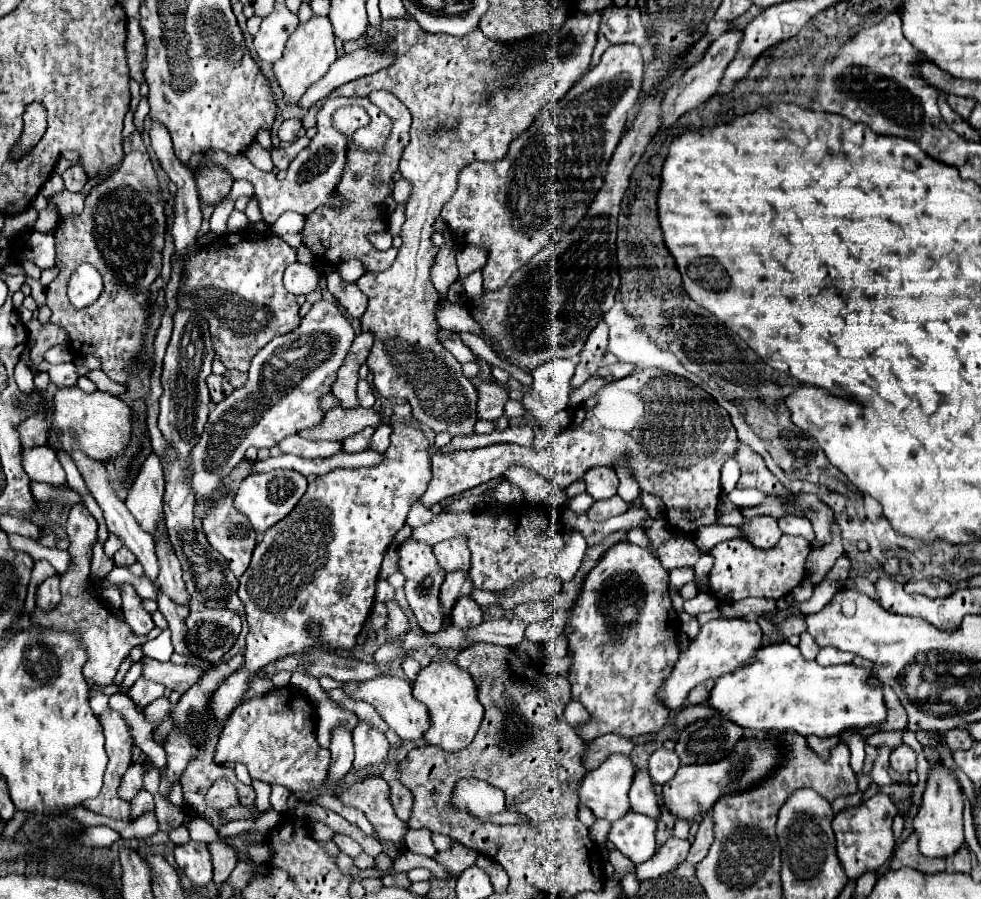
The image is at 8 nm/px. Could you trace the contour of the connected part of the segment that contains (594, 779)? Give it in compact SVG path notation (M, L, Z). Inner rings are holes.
M614 754L614 756L606 758L598 768L584 774L584 778L582 778L582 782L576 790L578 798L580 798L580 804L588 806L594 812L596 818L604 818L608 822L614 822L630 810L628 790L630 790L630 780L632 778L634 778L632 760L624 754Z

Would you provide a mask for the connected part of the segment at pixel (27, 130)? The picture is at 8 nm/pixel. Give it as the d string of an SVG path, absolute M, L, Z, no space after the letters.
M32 102L24 112L24 134L20 144L14 148L14 158L20 158L24 152L34 148L46 132L46 108L40 102Z

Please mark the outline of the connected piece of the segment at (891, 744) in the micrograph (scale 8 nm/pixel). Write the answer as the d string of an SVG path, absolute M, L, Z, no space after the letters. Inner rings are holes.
M894 730L894 732L878 732L878 734L872 734L870 738L866 738L866 742L874 748L896 748L902 744L902 734L904 730Z

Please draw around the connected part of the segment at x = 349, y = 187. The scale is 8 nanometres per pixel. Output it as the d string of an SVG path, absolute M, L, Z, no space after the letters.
M378 90L378 92L372 92L368 98L376 106L380 106L384 114L392 120L392 130L382 150L374 150L374 152L358 148L354 140L350 140L348 160L346 160L346 166L336 190L336 196L342 200L342 206L322 206L314 210L310 216L306 216L306 224L300 230L300 236L302 236L302 244L314 254L318 266L338 268L342 262L356 258L364 264L368 272L382 272L382 270L388 270L398 256L398 248L390 248L386 252L378 250L370 242L370 234L388 230L384 202L390 196L392 174L398 172L402 152L410 140L412 116L408 108L402 106L400 100L390 92Z

